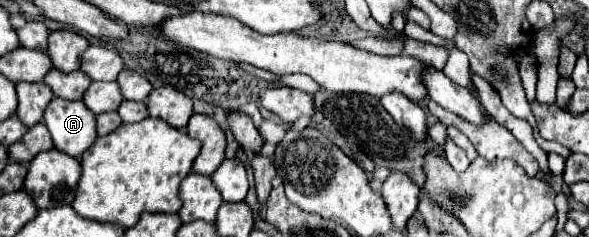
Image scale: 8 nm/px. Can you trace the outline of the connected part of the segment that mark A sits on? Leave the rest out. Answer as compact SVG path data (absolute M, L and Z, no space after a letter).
M54 97L44 111L44 123L54 147L72 157L80 157L98 139L96 115L82 101Z

